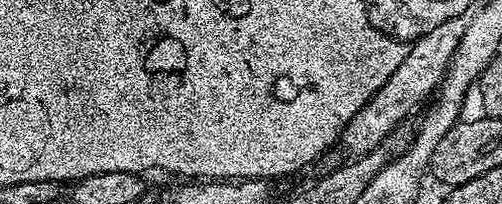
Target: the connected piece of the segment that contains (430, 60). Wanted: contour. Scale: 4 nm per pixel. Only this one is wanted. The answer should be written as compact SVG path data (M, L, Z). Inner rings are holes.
M464 17L449 18L431 32L415 40L408 48L404 61L392 77L361 107L351 114L338 138L339 144L357 157L371 152L391 131L399 126L418 105L419 107L437 90L446 73L447 65L454 59L455 51L463 37L467 20Z

